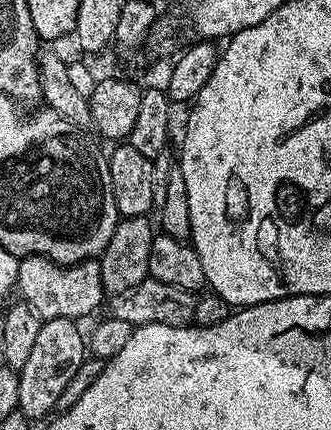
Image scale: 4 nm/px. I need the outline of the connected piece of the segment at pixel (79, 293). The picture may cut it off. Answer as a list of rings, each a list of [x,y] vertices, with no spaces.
[[[25,255],[19,259],[17,291],[22,302],[28,303],[40,319],[73,319],[83,321],[105,299],[101,285],[99,259],[87,259],[83,263],[55,263],[43,255]]]

